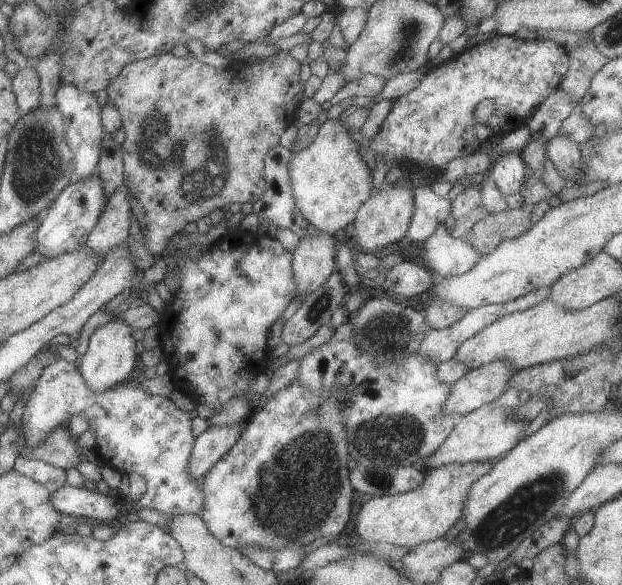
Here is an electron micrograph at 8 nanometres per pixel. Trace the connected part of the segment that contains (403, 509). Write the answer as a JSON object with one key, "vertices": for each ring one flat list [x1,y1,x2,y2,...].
{"vertices":[[486,461,448,464,426,470,426,479,416,490,374,497,362,504,360,512,354,518,354,537,358,542,381,542,411,549,444,537,462,518,464,500,468,498,468,490,472,488,472,484,488,474,493,466,493,462]]}

